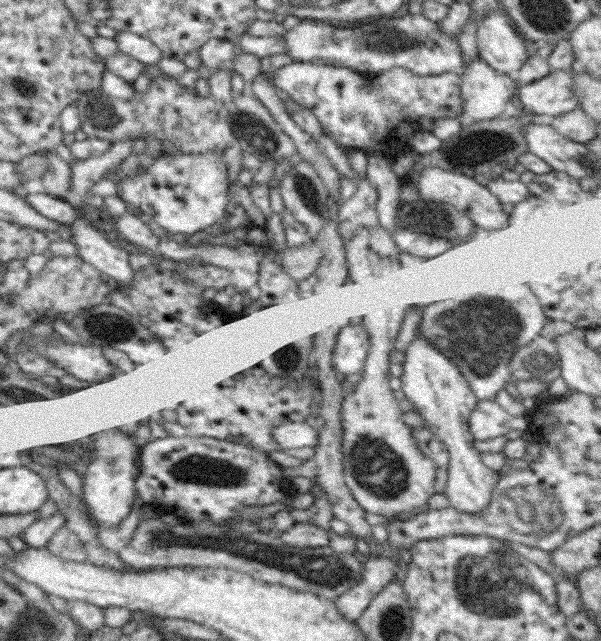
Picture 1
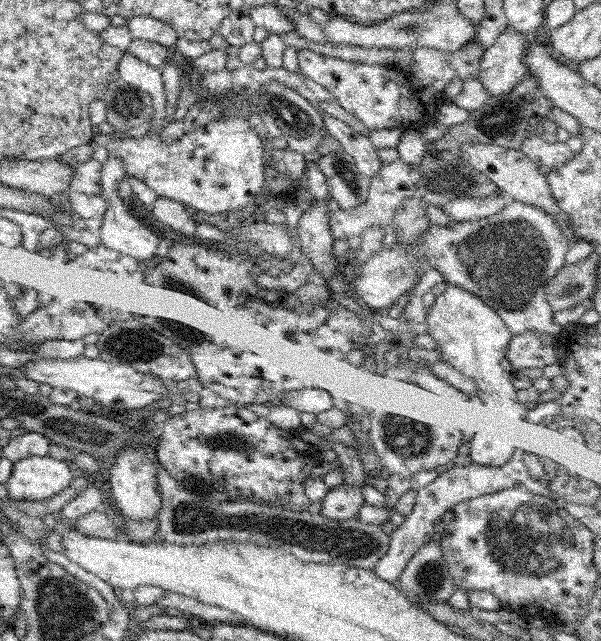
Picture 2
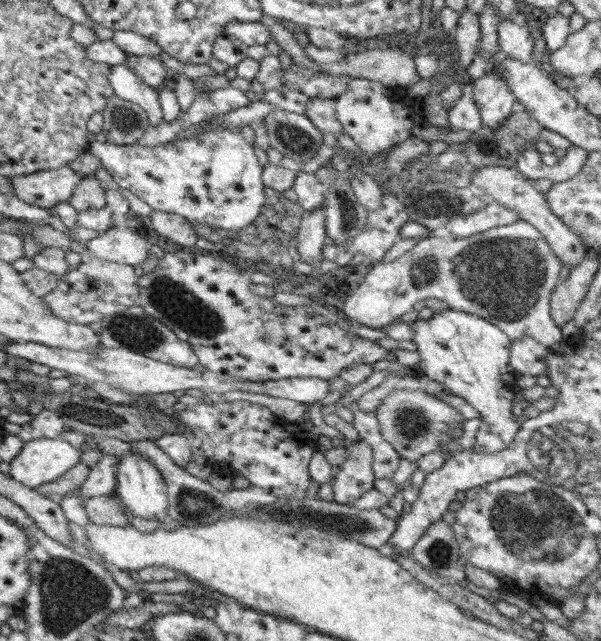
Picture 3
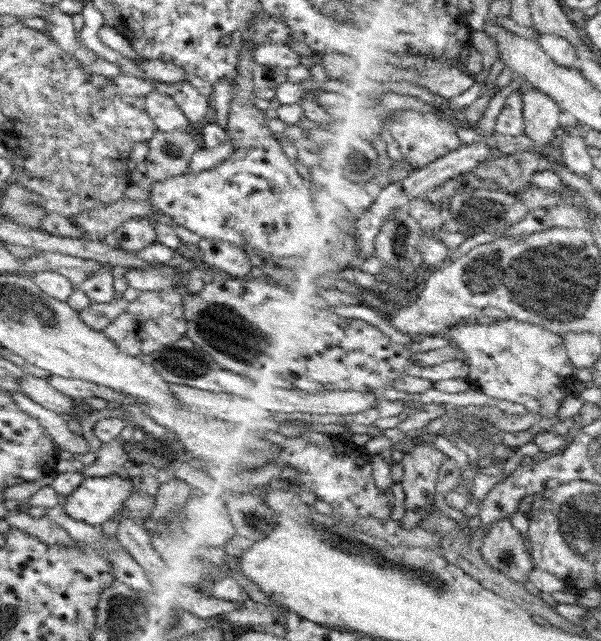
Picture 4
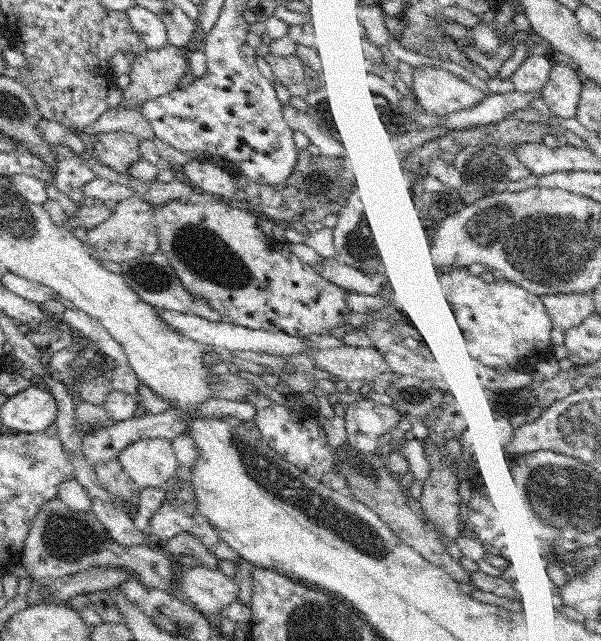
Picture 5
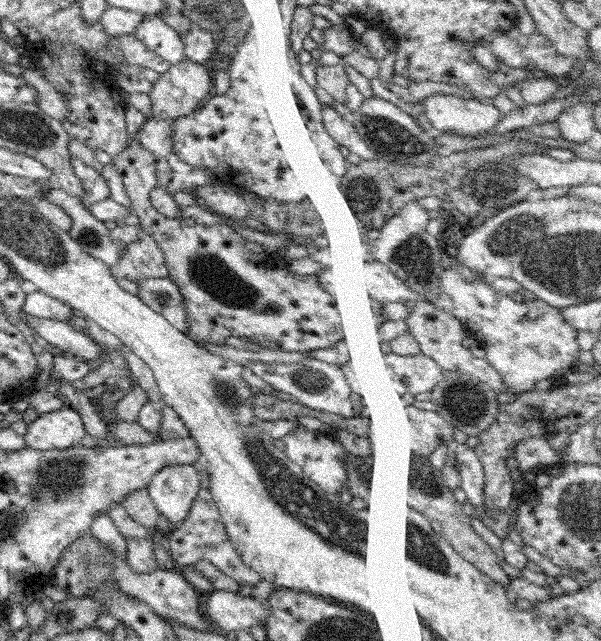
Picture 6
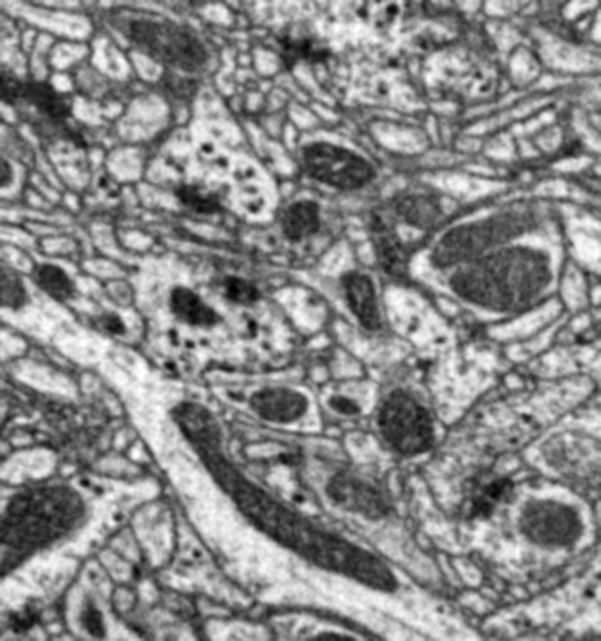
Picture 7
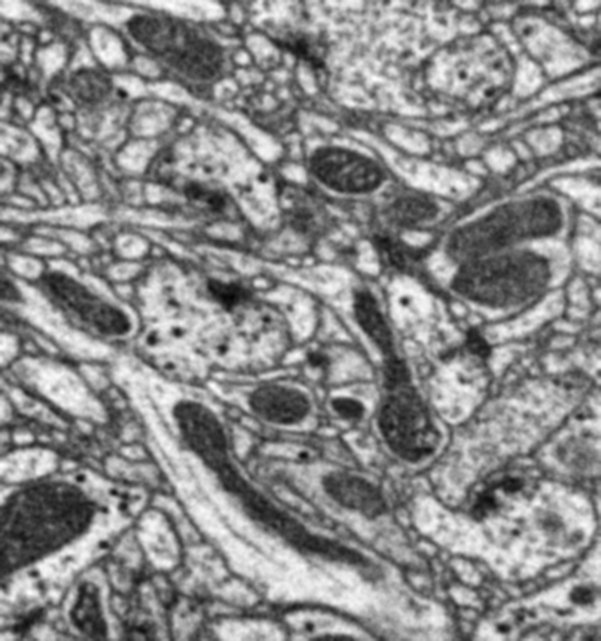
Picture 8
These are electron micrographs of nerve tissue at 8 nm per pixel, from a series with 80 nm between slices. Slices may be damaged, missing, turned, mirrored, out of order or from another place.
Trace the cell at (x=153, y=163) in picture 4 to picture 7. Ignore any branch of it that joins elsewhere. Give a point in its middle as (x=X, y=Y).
(x=146, y=117)

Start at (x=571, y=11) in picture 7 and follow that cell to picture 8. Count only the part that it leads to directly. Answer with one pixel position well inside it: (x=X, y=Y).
(x=588, y=0)

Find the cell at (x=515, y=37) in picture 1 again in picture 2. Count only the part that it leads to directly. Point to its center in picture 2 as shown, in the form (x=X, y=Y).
(x=523, y=4)

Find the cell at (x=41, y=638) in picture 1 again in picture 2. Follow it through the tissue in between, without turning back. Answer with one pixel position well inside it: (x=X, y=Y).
(x=59, y=609)

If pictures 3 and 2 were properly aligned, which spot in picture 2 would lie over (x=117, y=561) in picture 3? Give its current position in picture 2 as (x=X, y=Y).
(x=112, y=577)

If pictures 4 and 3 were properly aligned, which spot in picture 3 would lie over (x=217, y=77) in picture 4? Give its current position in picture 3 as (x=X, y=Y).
(x=178, y=47)

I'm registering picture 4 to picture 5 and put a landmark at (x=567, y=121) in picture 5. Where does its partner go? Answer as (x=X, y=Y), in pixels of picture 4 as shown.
(x=552, y=156)

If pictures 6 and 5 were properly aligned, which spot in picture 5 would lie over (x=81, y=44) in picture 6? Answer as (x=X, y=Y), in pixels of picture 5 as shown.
(x=67, y=22)

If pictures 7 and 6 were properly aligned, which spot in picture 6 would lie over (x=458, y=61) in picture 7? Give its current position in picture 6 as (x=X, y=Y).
(x=537, y=43)

